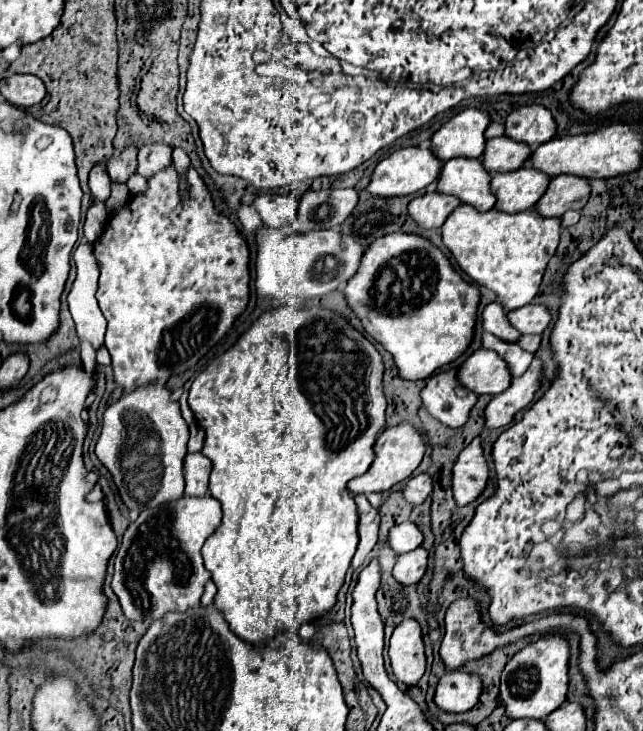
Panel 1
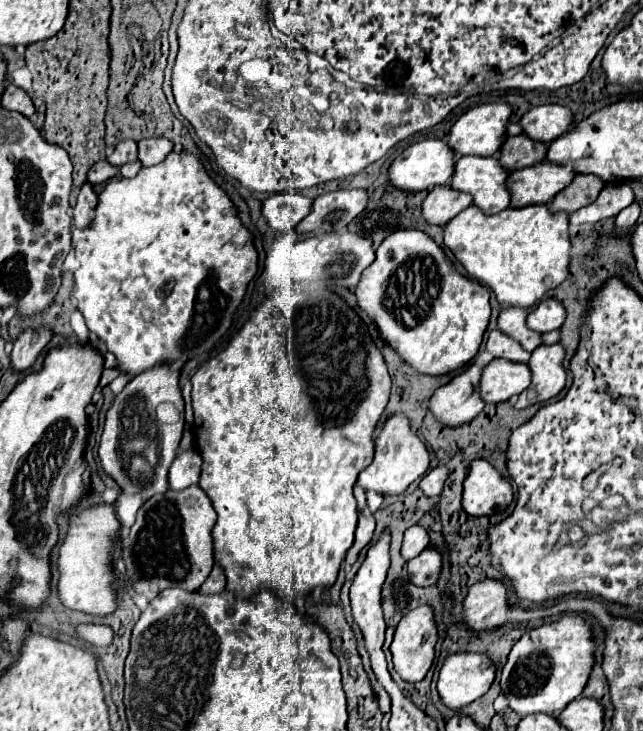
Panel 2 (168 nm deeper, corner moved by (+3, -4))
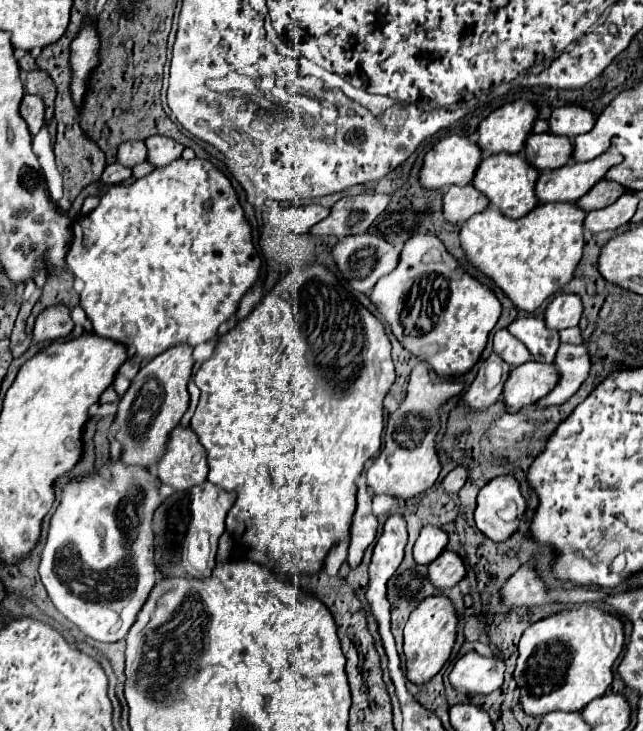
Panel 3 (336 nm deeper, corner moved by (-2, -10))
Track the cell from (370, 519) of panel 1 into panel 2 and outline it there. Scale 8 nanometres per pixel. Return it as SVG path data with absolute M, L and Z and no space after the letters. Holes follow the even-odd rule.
M354 487L354 497L358 501L358 529L356 529L356 541L354 541L352 549L348 551L348 555L346 555L346 563L348 565L356 563L360 551L372 541L374 527L376 527L374 515L372 515L372 511L366 505L366 497L364 497L364 491L360 487Z

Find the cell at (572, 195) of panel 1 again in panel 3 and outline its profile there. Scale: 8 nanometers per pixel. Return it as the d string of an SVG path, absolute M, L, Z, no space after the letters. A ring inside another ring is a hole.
M601 179L587 195L583 195L577 201L577 205L583 207L583 211L587 211L587 213L593 209L603 209L603 207L615 203L621 197L621 193L625 193L625 191L627 189L621 187L619 183L609 181L609 179Z

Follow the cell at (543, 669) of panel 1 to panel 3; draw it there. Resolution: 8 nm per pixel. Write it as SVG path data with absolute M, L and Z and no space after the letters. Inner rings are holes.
M575 605L531 623L519 641L519 659L513 673L521 691L521 705L525 713L545 715L551 711L581 711L587 703L601 697L613 683L613 663L621 655L623 643L623 621L595 605Z

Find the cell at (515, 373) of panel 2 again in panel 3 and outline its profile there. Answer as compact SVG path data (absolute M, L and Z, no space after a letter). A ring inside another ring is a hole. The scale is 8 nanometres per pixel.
M527 361L515 367L505 383L505 403L509 413L517 413L521 407L533 405L543 399L559 383L555 365Z

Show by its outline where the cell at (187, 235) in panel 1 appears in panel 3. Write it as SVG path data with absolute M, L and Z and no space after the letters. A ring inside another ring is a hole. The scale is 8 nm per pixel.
M177 159L165 167L157 167L151 175L137 179L131 185L113 185L109 191L101 197L101 203L97 209L93 209L89 215L77 217L73 223L73 243L67 253L67 267L73 271L75 277L83 281L83 291L81 291L81 301L87 317L93 321L93 329L99 337L105 339L115 339L135 351L135 359L141 363L147 363L147 359L157 357L165 349L177 345L177 343L189 343L189 345L199 345L203 341L215 339L219 335L219 327L229 321L231 315L235 315L241 297L245 291L257 281L259 269L261 269L261 259L257 255L257 249L253 247L251 241L251 227L243 217L243 209L237 201L235 189L231 187L231 181L209 161L203 159Z

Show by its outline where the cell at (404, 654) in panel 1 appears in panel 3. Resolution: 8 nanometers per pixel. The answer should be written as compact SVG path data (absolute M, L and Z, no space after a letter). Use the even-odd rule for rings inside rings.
M433 595L429 599L423 599L411 613L407 625L405 625L405 665L407 665L407 679L413 683L427 683L431 677L439 673L439 669L449 659L455 637L457 637L457 613L449 597L445 595Z

